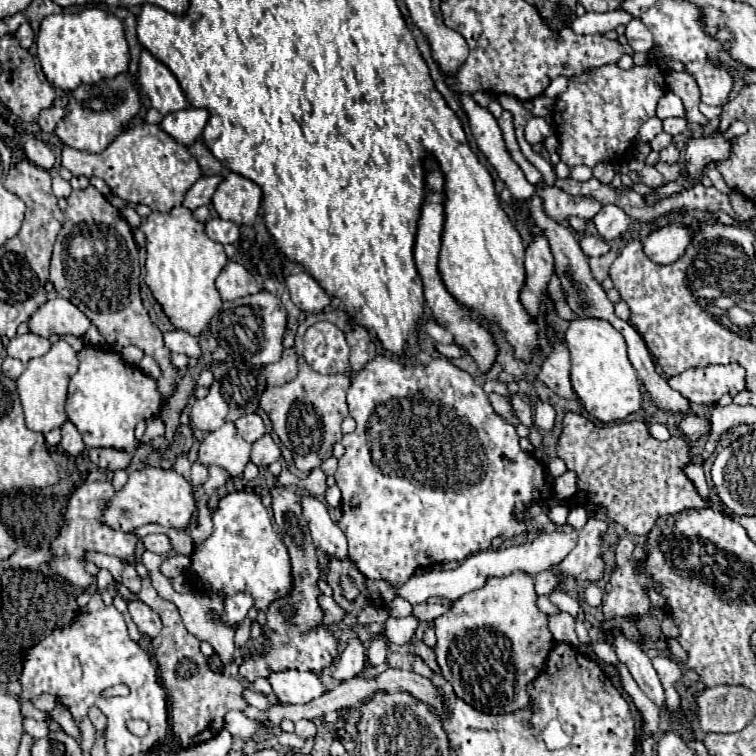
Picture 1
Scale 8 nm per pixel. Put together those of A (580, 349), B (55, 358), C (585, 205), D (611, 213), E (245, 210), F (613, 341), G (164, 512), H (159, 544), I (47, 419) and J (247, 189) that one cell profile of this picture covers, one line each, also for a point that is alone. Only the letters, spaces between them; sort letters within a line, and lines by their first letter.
A F
B I
C
D
E J
G
H

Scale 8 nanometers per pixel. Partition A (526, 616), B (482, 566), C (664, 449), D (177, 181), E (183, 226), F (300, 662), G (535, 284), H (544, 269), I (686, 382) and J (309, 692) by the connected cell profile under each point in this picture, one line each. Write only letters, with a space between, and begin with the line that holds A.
A
B
C
D
E
F
G H
I
J

